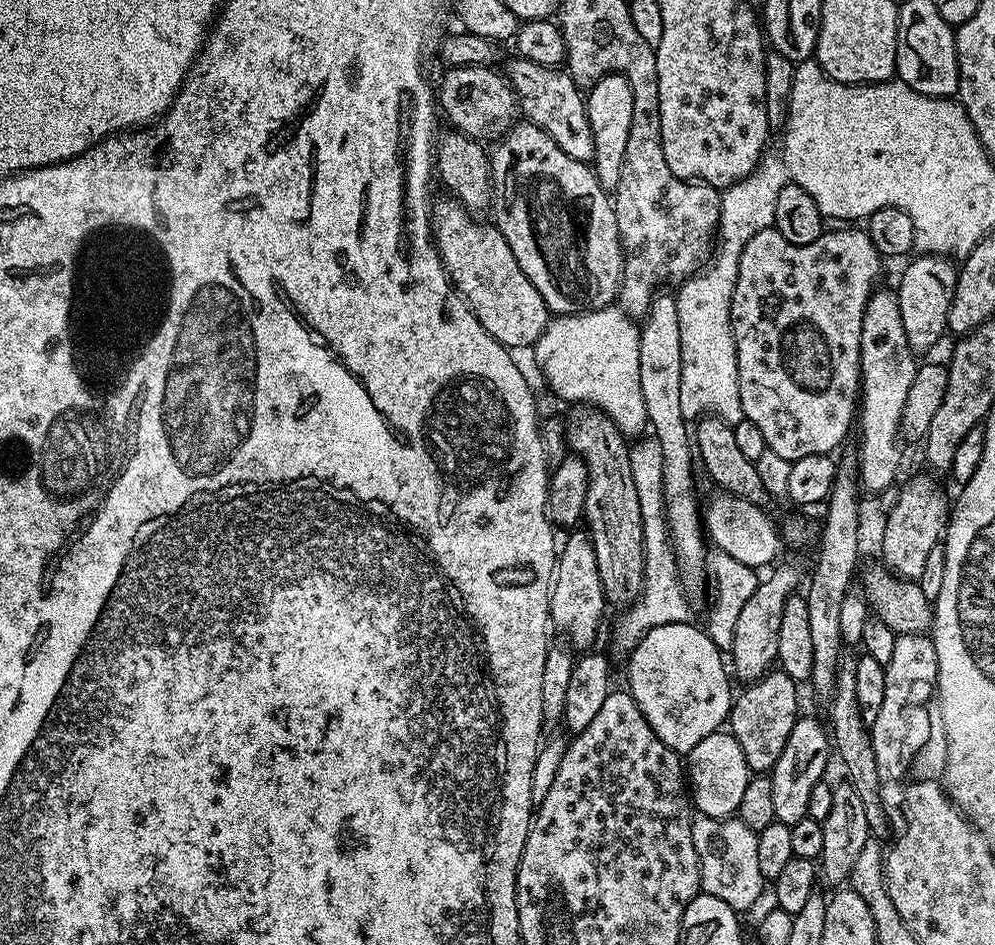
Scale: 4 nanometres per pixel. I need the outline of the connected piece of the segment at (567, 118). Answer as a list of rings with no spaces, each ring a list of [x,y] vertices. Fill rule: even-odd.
[[[515,58],[508,64],[506,75],[508,83],[516,92],[518,108],[526,115],[527,123],[537,124],[570,158],[591,161],[594,154],[594,134],[590,134],[590,122],[588,121],[588,105],[585,93],[577,86],[572,75],[563,67],[551,68],[550,66],[538,66],[538,62],[530,62],[523,58]]]

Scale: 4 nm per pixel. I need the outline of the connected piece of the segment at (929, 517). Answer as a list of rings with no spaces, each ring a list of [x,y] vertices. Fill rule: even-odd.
[[[935,475],[916,476],[900,492],[900,497],[892,504],[888,512],[888,521],[884,524],[884,537],[880,540],[880,548],[884,551],[883,565],[889,572],[902,580],[919,582],[922,570],[930,558],[930,550],[941,543],[948,527],[950,500],[944,497]]]

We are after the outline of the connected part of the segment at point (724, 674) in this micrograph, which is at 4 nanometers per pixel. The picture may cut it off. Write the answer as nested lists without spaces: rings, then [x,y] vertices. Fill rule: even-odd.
[[[692,622],[654,626],[654,630],[644,633],[629,656],[627,691],[638,702],[646,722],[650,722],[650,730],[670,750],[686,754],[702,738],[725,727],[732,712],[733,681],[720,648],[703,627],[695,628]]]

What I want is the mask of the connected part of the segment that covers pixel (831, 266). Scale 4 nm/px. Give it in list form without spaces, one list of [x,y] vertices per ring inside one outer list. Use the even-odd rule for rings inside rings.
[[[775,226],[754,234],[754,238],[750,238],[750,242],[746,242],[746,250],[742,250],[742,258],[738,262],[738,282],[734,282],[734,298],[730,302],[730,322],[738,358],[738,386],[742,394],[744,418],[754,422],[754,426],[758,426],[758,430],[762,430],[762,438],[766,438],[769,452],[791,461],[806,458],[810,454],[827,456],[835,453],[845,443],[845,441],[843,442],[844,435],[851,428],[853,431],[854,417],[858,412],[862,314],[866,302],[872,297],[874,291],[872,283],[876,280],[877,250],[874,242],[870,242],[867,231],[860,229],[859,232],[856,229],[859,227],[856,226],[837,228],[840,228],[837,232],[825,231],[823,236],[810,242],[810,246],[794,246],[794,242],[786,242],[786,238],[782,238],[782,234],[778,234]]]

